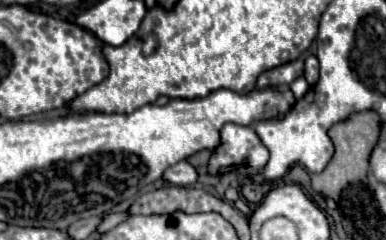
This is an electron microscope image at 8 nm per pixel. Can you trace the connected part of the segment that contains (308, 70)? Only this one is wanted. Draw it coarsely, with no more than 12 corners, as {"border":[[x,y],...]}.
{"border":[[316,56],[306,58],[304,78],[308,84],[318,80],[318,60]]}

